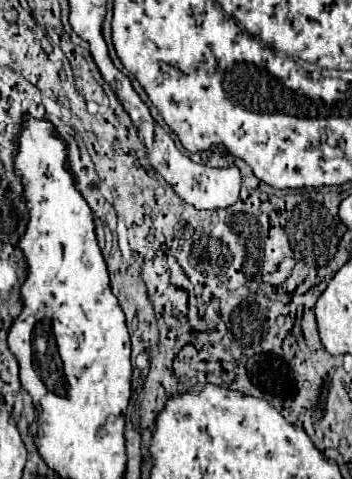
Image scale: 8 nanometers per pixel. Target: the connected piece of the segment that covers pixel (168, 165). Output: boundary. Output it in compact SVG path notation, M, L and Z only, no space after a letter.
M156 128L154 134L154 148L148 152L150 164L152 168L174 188L174 192L186 200L188 204L202 208L202 210L218 210L218 208L228 208L238 200L240 194L240 170L236 166L228 166L228 168L212 168L212 166L204 166L204 164L196 164L192 162L188 156L184 156L174 140L170 138L170 134L164 128Z

